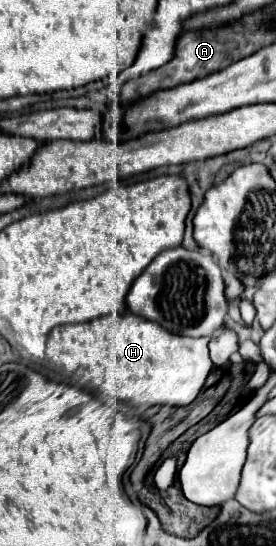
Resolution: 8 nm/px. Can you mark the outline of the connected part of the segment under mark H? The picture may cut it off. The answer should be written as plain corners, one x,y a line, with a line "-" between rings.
112,314
84,324
56,326
48,334
46,354
52,364
80,374
88,384
100,388
116,402
186,406
198,396
212,370
208,342
208,336
188,338
172,334
160,328
160,324
134,314

